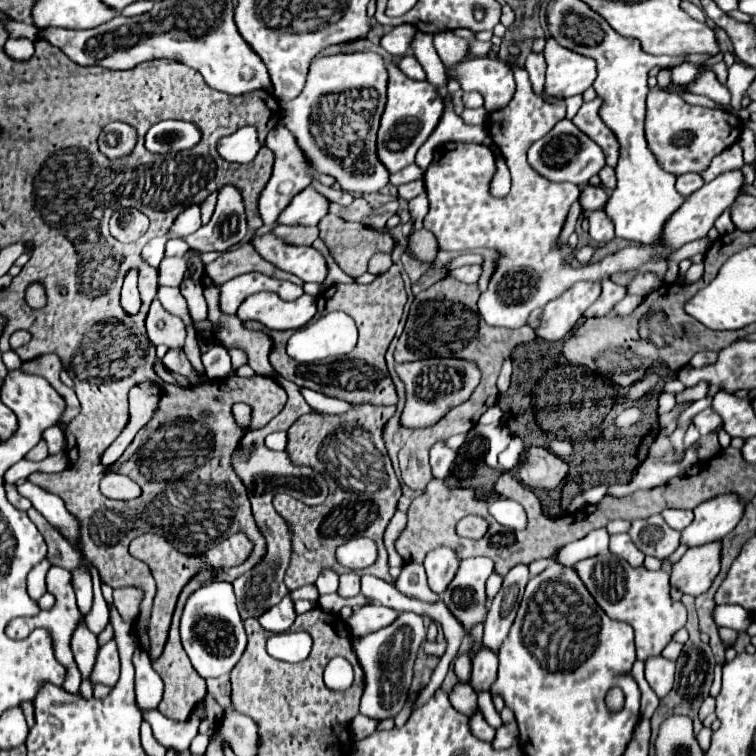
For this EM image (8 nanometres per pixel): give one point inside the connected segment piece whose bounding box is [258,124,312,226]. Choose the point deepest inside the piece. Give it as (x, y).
(291, 173)

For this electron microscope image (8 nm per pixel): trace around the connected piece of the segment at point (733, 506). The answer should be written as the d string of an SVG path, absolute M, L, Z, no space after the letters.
M722 494L694 508L694 520L682 530L680 544L688 548L722 540L744 514L744 504L734 494Z

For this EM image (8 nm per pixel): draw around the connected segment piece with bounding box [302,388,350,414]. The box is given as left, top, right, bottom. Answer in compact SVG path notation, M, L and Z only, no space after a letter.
M302 388L302 396L308 402L308 406L320 414L336 414L336 412L346 412L350 408L348 402L344 402L344 400L338 400L338 398L326 396L322 392L308 390L308 388Z

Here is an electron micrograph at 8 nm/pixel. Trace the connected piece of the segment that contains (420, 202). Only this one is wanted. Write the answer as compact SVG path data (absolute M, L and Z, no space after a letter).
M422 192L422 194L418 194L416 198L412 198L412 200L408 202L408 210L410 210L412 222L414 222L414 230L420 230L420 228L424 226L422 220L424 220L424 216L428 214L428 198L426 198L426 194Z

